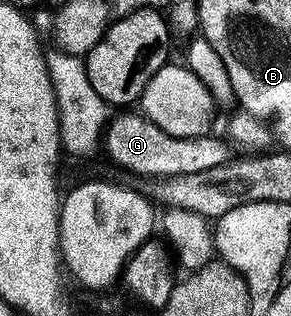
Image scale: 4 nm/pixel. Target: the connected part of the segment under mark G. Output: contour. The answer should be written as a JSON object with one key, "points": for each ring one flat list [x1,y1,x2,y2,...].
{"points":[[120,112,120,114,109,121,102,139,102,150,108,153,108,158,116,166,129,170,132,174,141,174,141,179,165,178,166,176,178,176,186,172,206,172,206,168,218,168,218,164,226,164,230,157,230,146,223,137,210,138,203,136,199,138,179,138,178,136,167,135,162,128,144,117,140,112]]}

